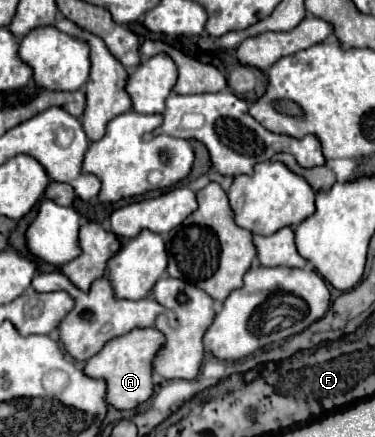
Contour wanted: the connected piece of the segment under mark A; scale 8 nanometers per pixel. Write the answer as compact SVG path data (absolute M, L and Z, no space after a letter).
M156 327L132 329L126 335L110 339L94 357L84 365L84 373L94 379L104 379L108 385L106 403L116 409L134 409L152 395L152 361L164 345L164 335Z

